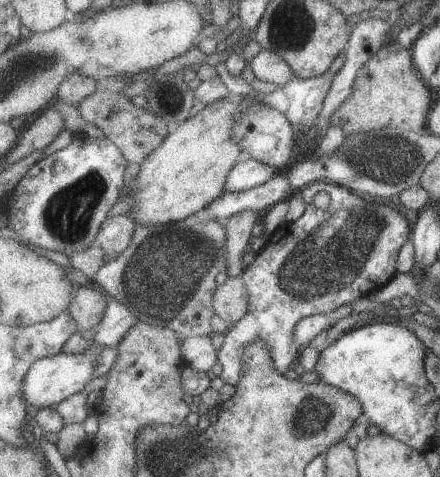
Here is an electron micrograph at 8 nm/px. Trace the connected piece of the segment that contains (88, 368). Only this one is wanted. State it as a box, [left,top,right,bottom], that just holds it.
[22,341,104,411]

